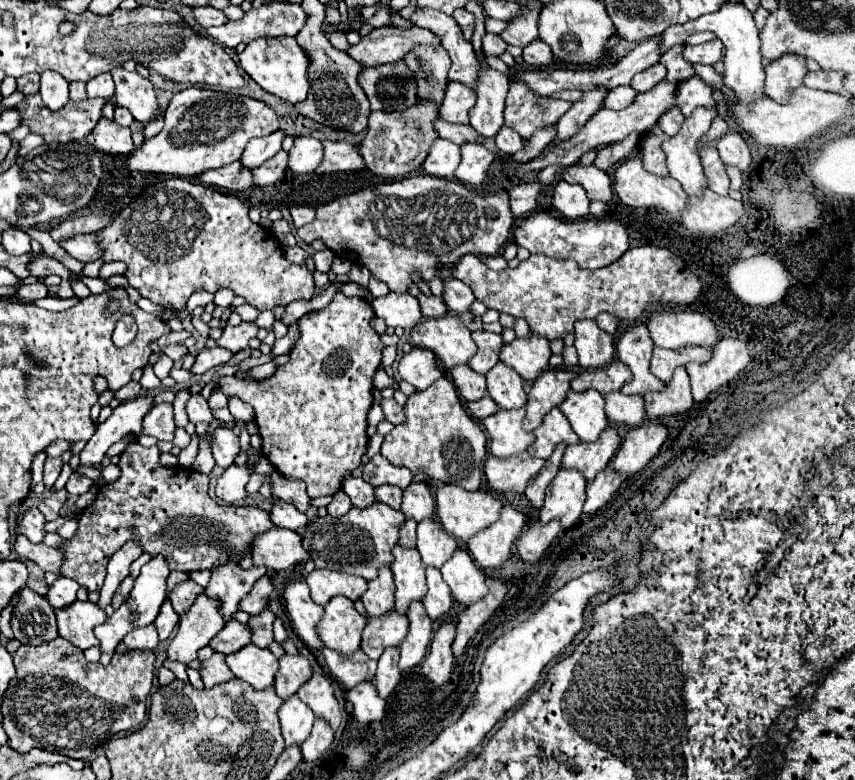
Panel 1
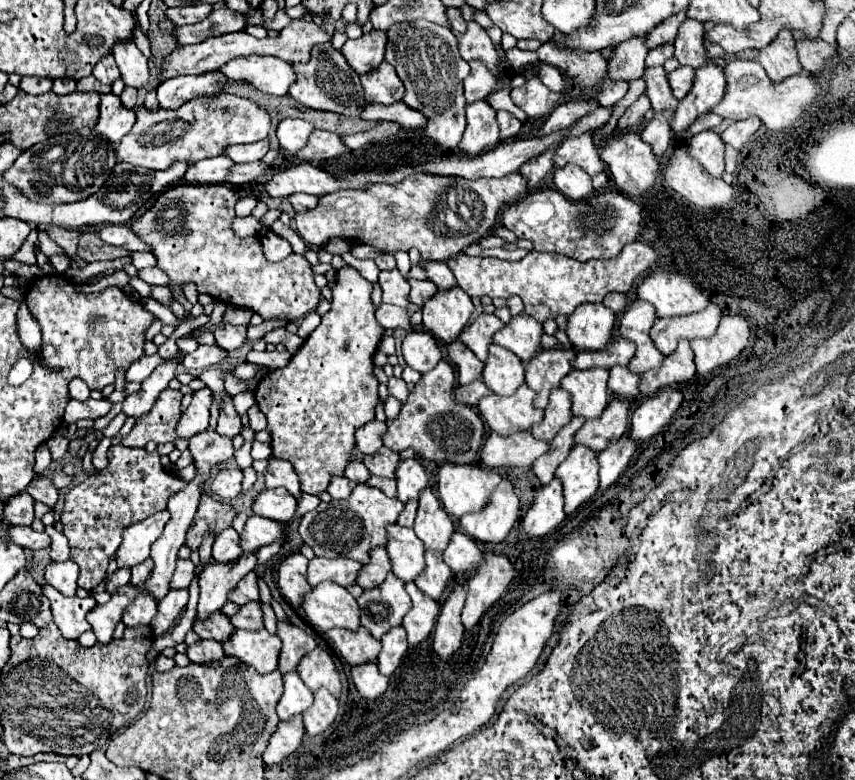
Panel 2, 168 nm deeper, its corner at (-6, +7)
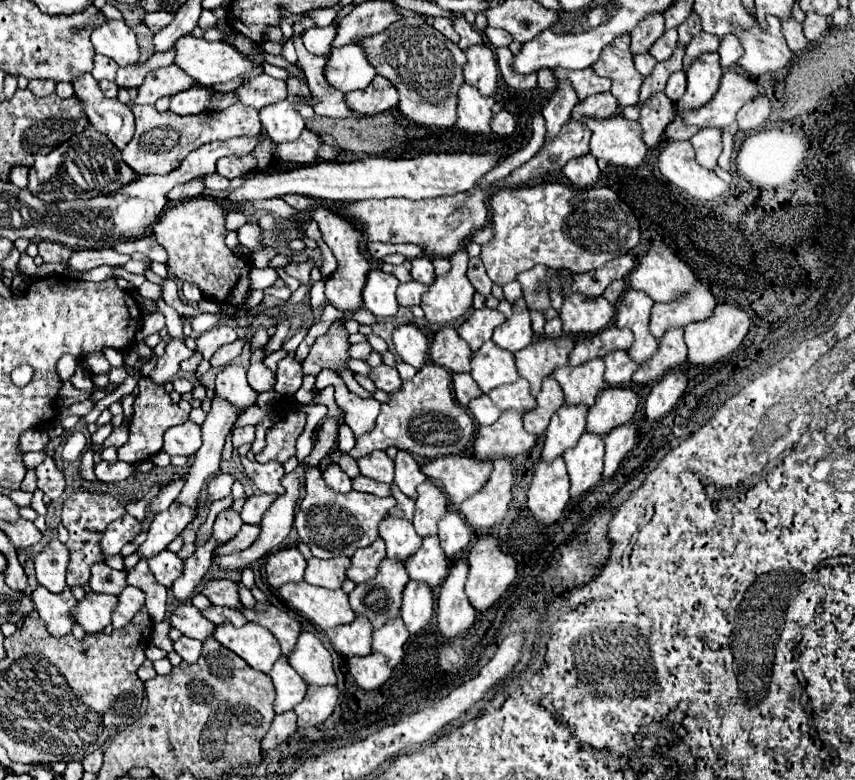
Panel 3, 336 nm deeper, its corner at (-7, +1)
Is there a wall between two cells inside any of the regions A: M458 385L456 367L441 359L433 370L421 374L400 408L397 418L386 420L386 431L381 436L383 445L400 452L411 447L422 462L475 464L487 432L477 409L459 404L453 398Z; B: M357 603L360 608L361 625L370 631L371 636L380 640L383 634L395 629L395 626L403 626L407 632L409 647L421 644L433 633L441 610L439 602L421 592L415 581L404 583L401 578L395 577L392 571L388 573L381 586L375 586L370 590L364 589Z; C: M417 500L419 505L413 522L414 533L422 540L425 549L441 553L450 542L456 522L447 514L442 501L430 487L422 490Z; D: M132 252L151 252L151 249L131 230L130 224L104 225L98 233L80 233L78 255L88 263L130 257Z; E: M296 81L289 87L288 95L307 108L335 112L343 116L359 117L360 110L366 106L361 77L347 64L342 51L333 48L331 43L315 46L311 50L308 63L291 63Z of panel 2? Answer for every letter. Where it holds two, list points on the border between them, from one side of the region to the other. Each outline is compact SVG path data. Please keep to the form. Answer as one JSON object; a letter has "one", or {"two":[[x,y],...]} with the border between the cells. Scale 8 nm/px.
{"A":"one","B":{"two":[[405,583],[404,588],[409,595],[411,606],[401,619],[401,625]]},"C":"one","D":{"two":[[96,234],[107,243],[132,251]]},"E":"one"}

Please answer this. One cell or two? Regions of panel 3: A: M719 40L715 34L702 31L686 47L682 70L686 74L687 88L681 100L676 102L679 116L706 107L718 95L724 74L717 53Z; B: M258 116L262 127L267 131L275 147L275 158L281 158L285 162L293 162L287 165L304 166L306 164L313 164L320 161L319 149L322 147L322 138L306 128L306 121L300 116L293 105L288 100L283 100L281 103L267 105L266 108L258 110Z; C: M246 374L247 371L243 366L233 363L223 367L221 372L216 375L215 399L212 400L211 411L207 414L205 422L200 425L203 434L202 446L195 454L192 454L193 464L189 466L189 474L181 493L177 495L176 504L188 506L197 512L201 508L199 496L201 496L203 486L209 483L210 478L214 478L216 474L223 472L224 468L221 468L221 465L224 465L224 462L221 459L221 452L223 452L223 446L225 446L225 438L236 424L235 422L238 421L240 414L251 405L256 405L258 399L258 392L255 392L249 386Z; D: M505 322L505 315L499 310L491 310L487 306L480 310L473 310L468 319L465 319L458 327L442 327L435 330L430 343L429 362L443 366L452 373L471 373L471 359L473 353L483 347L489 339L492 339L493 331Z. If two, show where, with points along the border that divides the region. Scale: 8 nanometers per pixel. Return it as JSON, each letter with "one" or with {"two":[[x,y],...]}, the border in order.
{"A":{"two":[[716,51],[703,53],[686,71]]},"B":{"two":[[305,126],[293,141],[276,145]]},"C":{"two":[[215,399],[224,399],[240,413]]},"D":{"two":[[456,327],[455,331],[473,352]]}}

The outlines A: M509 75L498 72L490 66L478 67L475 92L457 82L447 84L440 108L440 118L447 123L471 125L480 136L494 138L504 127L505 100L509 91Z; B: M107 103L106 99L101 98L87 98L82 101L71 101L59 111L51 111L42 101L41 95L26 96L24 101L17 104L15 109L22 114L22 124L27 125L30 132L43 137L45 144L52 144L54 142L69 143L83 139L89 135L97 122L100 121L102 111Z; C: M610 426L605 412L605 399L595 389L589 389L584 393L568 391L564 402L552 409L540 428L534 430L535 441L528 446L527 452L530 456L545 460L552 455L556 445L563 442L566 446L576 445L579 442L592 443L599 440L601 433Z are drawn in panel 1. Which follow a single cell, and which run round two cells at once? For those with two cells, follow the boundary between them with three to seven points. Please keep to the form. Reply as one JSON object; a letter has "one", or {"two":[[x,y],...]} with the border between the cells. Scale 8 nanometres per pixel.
{"A":{"two":[[475,92],[475,102],[468,114],[469,124]]},"B":"one","C":{"two":[[559,407],[559,410],[567,418],[569,425],[580,441]]}}

